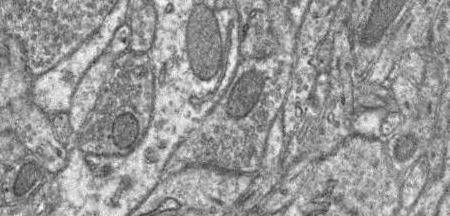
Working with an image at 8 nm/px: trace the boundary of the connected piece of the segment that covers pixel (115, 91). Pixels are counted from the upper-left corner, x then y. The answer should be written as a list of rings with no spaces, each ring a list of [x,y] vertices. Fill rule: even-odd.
[[[127,51],[114,58],[96,105],[88,115],[78,138],[78,147],[86,154],[126,156],[141,142],[150,124],[154,100],[154,76],[148,53]]]

